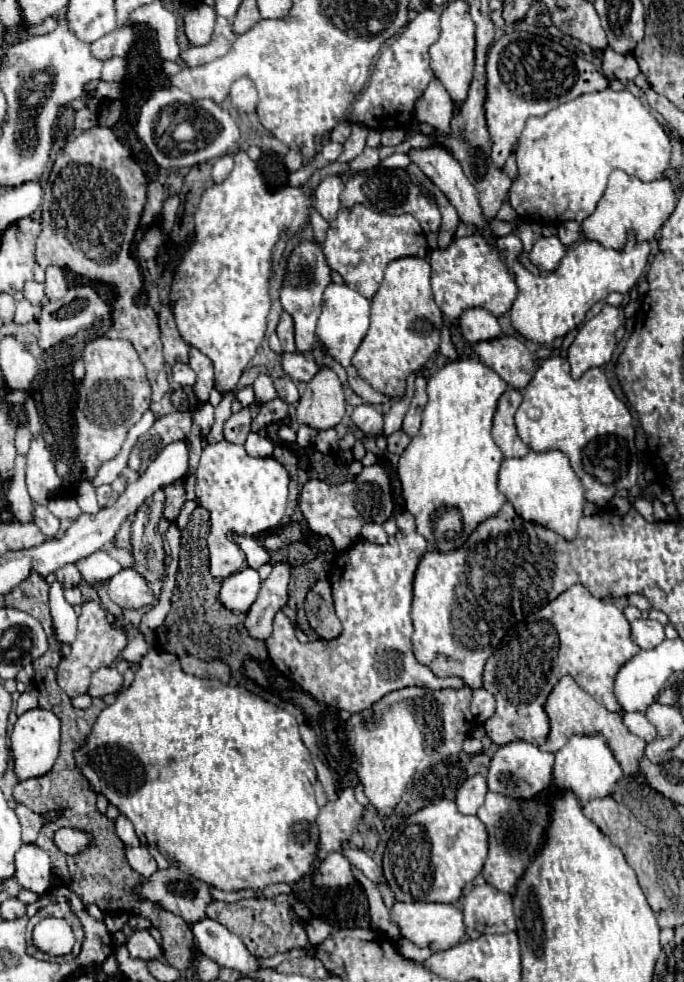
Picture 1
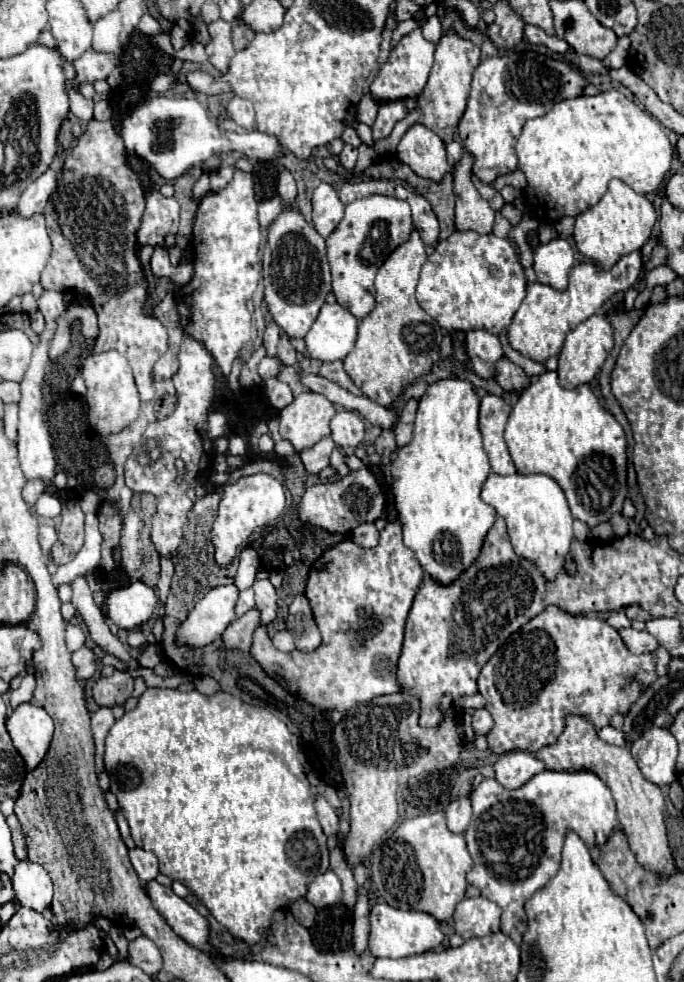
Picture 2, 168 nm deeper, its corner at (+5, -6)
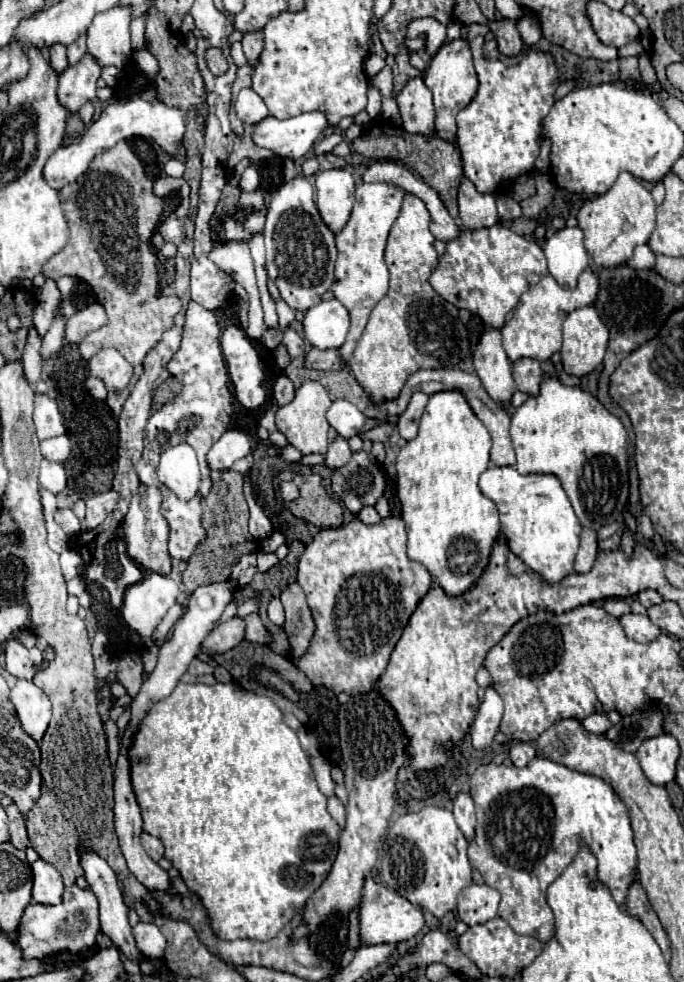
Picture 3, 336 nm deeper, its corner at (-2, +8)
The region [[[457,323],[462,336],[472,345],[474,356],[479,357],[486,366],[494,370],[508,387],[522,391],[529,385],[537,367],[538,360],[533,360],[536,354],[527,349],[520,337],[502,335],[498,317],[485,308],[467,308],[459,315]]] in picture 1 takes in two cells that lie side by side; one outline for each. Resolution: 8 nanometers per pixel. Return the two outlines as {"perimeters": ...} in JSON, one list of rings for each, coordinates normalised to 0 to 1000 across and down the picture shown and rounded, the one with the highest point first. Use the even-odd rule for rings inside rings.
{"perimeters":[[[[683,314],[668,326],[675,342],[689,351],[705,346],[719,346],[734,341],[728,323],[709,314]]],[[[731,341],[690,351],[693,363],[722,377],[743,394],[759,398],[773,392],[784,378],[784,360],[770,355],[760,343]]]]}

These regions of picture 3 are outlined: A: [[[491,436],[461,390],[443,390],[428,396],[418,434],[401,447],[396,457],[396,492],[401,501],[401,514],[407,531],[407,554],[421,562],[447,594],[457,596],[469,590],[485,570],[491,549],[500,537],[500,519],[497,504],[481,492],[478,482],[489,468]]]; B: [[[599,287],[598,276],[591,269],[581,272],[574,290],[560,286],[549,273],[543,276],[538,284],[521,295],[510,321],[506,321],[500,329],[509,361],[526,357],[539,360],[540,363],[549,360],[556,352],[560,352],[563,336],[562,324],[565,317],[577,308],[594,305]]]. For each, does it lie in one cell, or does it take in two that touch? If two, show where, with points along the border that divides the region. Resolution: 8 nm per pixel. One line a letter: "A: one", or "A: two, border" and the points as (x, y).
A: one
B: one

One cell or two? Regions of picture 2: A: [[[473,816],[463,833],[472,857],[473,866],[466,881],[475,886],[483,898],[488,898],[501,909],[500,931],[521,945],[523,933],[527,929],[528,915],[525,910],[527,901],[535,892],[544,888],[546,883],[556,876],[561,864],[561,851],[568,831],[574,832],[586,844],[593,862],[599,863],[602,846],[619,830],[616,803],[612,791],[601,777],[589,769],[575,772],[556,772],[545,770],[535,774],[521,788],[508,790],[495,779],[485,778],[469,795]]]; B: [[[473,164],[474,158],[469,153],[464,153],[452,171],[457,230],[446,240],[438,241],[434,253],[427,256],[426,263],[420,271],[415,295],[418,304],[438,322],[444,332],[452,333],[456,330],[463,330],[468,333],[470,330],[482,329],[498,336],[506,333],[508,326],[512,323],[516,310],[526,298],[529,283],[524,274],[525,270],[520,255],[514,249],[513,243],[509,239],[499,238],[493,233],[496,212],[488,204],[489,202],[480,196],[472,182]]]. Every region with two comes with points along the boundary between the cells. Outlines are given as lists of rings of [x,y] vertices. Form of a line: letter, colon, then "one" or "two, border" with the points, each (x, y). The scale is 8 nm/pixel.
A: one
B: two, border (457, 230), (475, 231), (492, 233)

